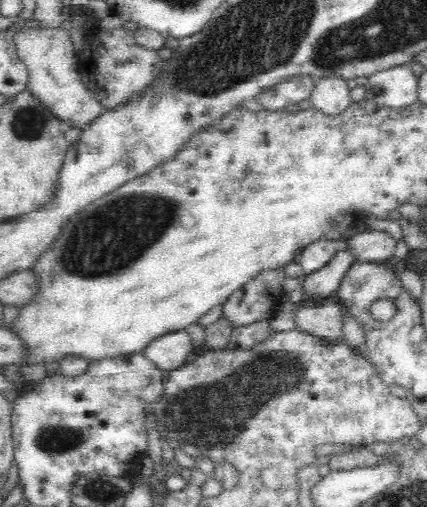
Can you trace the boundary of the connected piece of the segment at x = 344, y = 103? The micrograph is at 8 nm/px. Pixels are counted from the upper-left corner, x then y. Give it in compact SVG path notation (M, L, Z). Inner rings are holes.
M329 77L315 80L310 94L311 107L322 113L334 115L342 113L353 101L346 80L340 77Z

